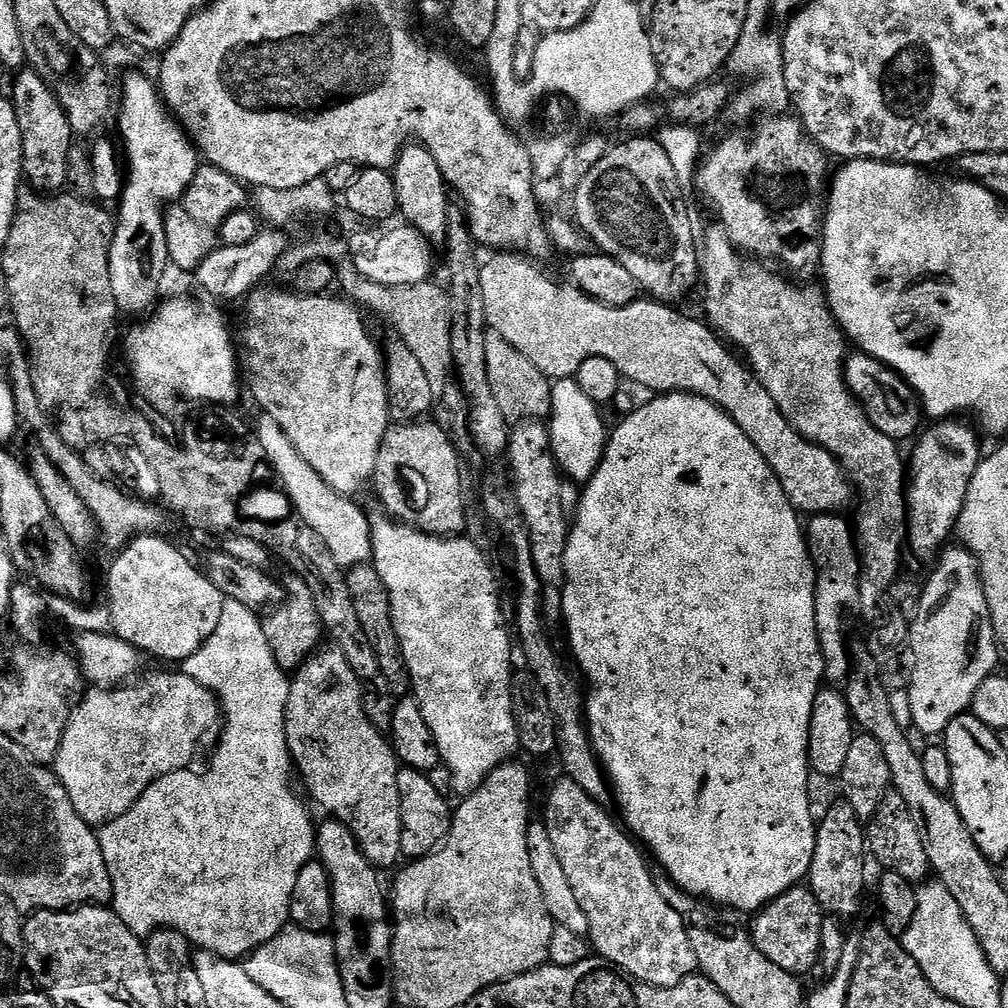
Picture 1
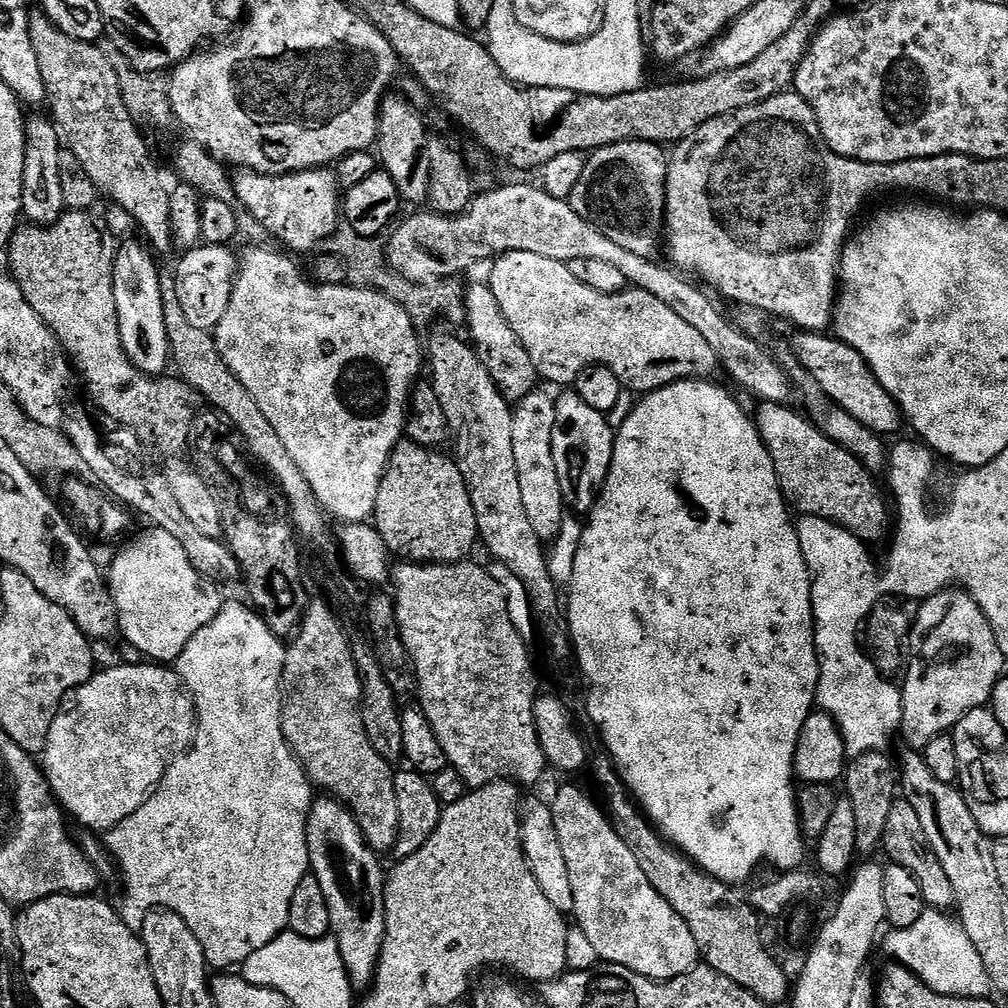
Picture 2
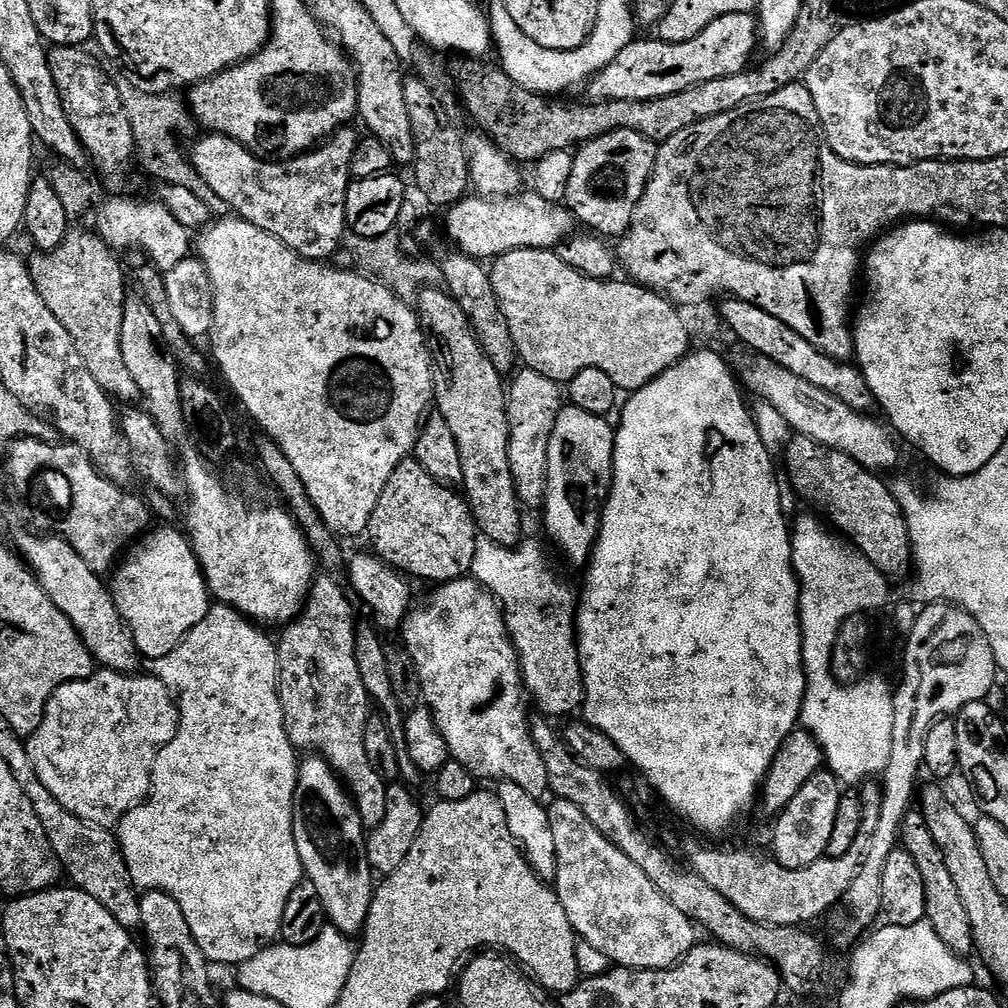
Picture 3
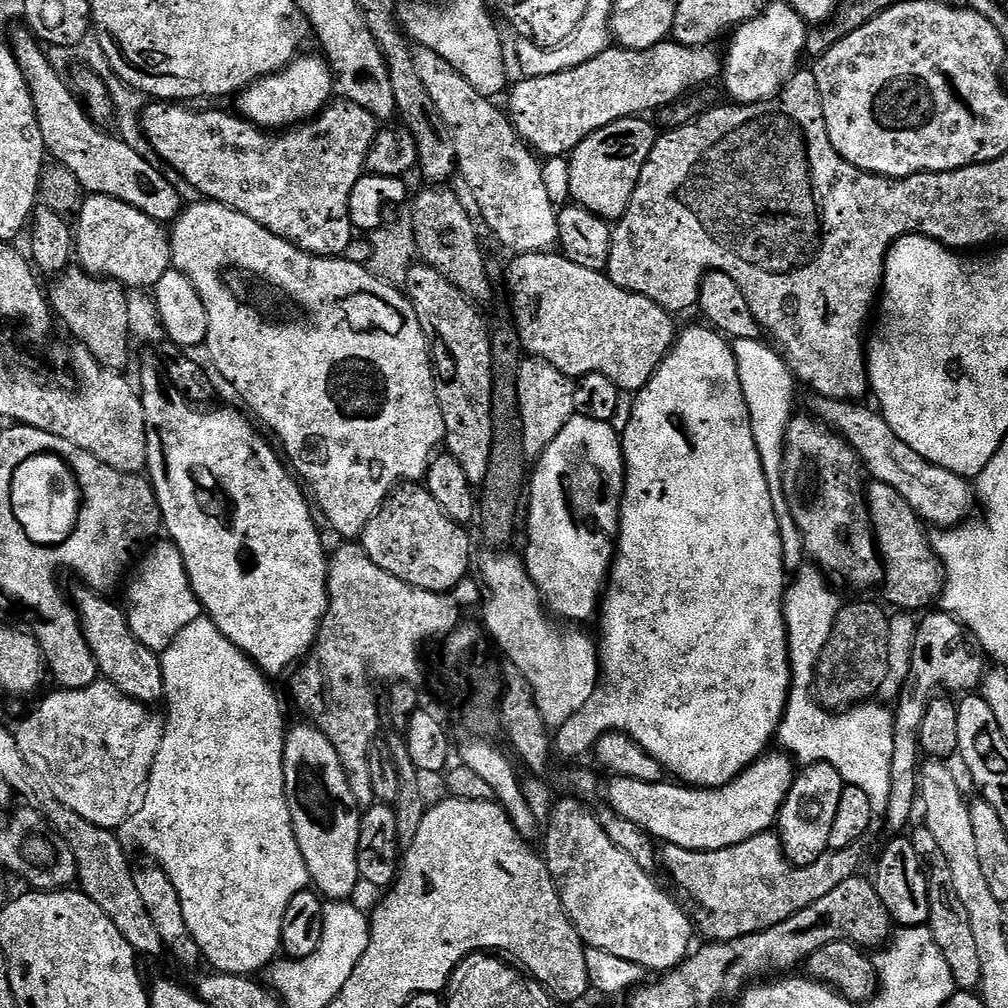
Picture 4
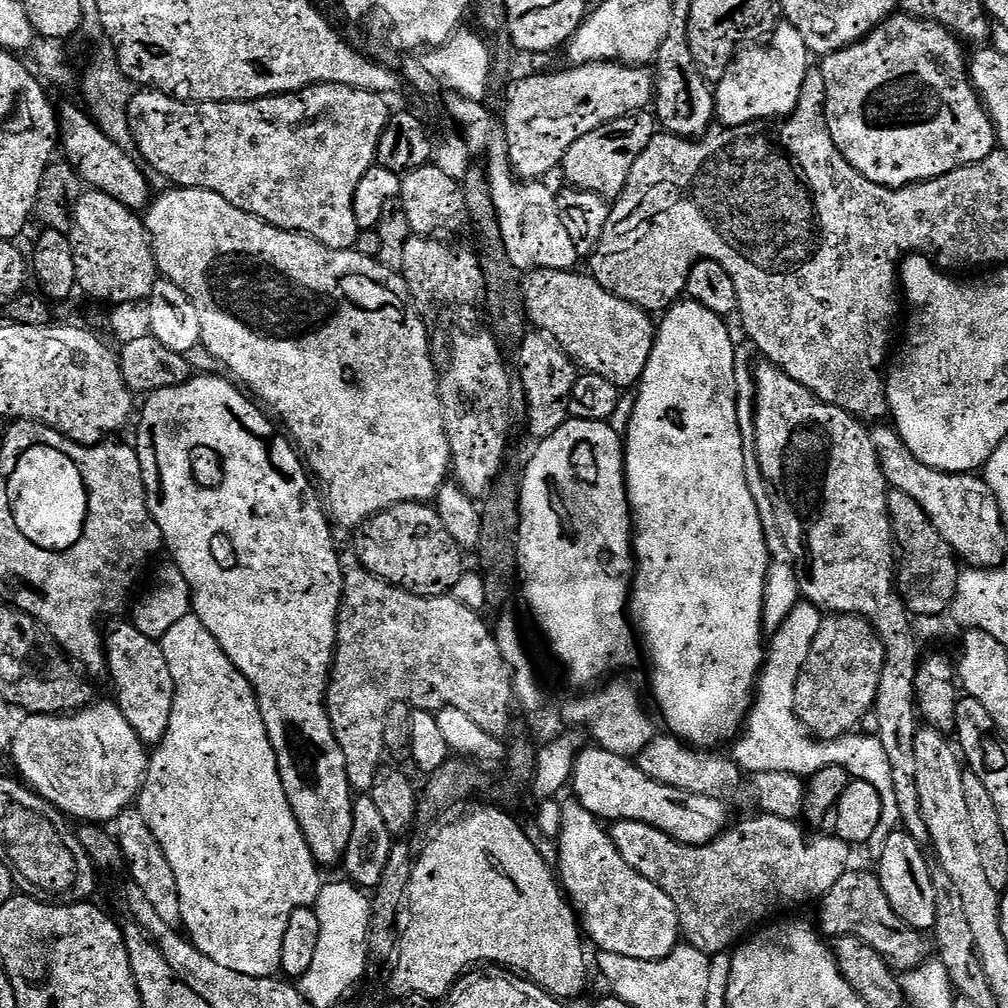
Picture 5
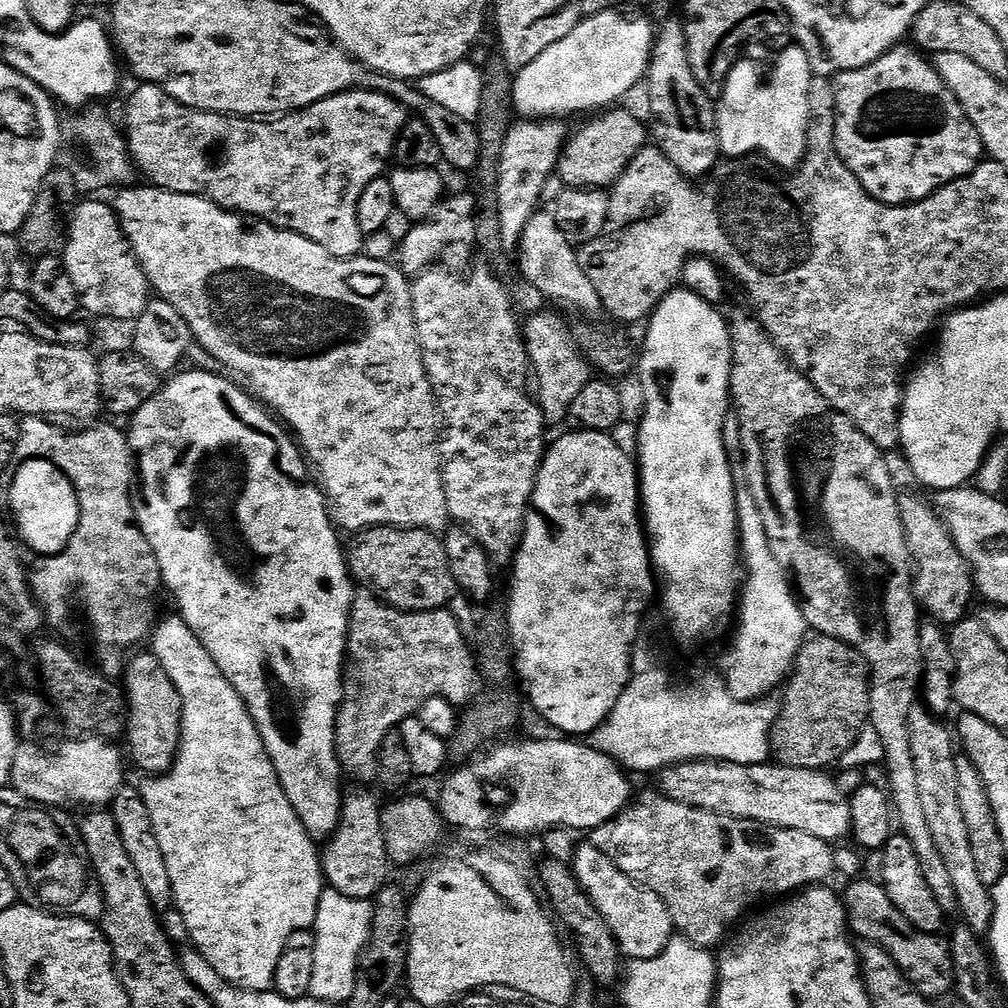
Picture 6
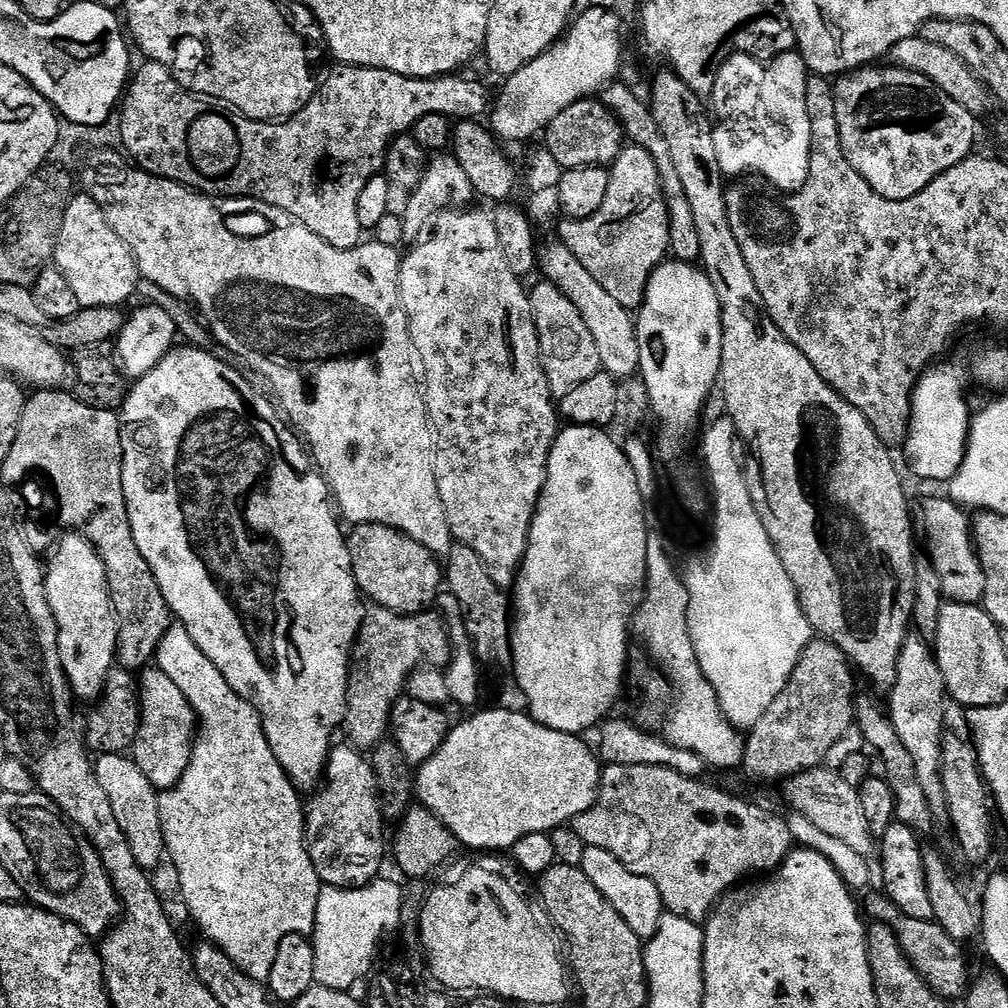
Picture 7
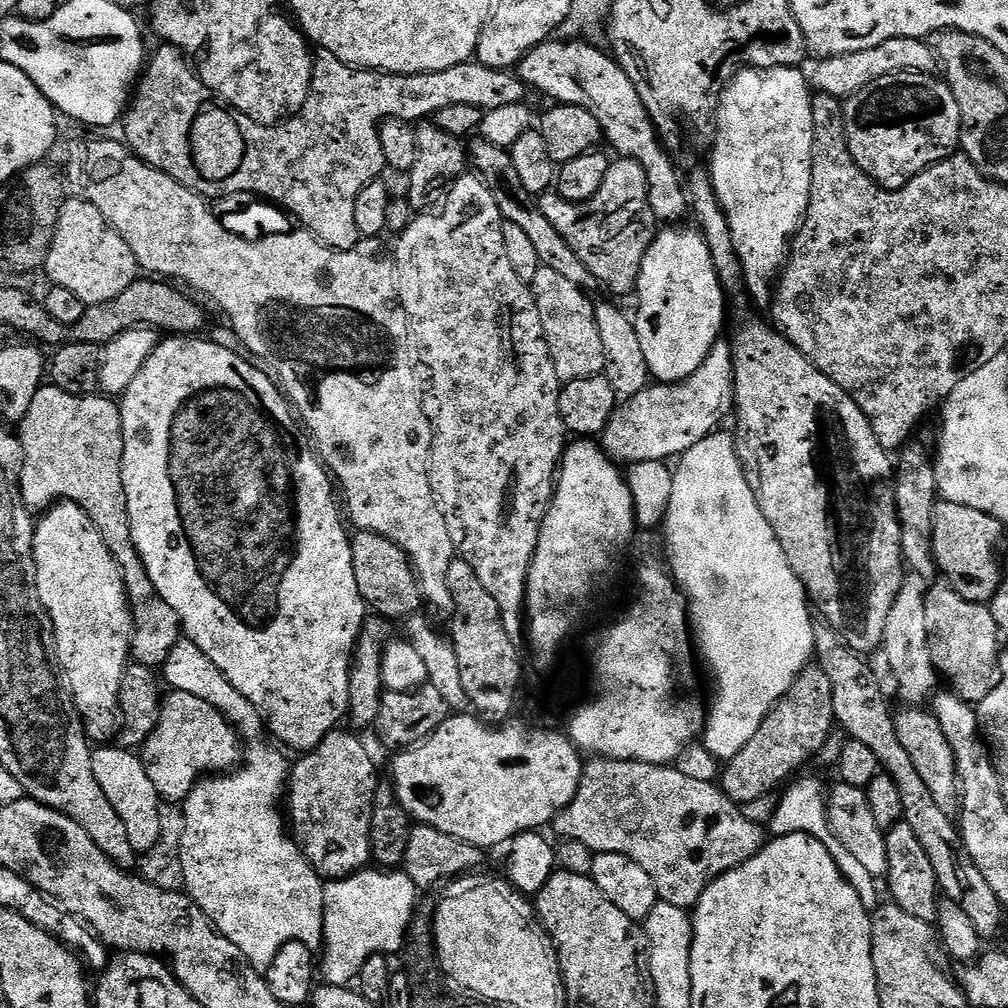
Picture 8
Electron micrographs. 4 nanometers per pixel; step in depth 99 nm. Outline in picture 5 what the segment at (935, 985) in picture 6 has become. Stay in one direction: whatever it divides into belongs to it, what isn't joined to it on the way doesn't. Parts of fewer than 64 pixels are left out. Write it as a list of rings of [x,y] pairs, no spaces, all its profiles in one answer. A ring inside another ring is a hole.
[[[875,871],[849,872],[842,874],[834,886],[818,901],[820,907],[820,924],[818,928],[825,937],[853,936],[862,938],[866,946],[878,950],[882,958],[897,973],[903,974],[923,964],[925,937],[911,928],[898,914],[894,914],[894,906],[890,906],[890,898],[886,898],[886,890],[882,890],[882,882]]]

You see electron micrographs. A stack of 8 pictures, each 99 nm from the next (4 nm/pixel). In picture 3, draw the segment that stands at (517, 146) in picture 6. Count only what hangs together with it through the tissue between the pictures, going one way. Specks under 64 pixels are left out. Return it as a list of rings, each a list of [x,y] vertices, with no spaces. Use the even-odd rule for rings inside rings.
[[[731,12],[710,22],[690,42],[674,44],[656,38],[640,39],[633,40],[610,66],[592,77],[587,88],[593,101],[653,100],[681,93],[716,78],[733,77],[749,67],[748,60],[758,48],[758,20],[748,12]]]

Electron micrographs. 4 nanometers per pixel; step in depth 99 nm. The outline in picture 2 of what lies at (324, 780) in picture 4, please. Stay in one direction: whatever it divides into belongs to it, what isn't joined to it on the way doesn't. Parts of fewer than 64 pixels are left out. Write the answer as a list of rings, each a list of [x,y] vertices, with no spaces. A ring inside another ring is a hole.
[[[324,794],[313,799],[312,809],[308,811],[306,822],[306,846],[310,854],[310,872],[315,876],[318,886],[322,886],[322,894],[326,897],[326,906],[330,910],[330,933],[338,942],[338,950],[342,954],[342,962],[346,966],[348,981],[353,989],[367,990],[376,978],[376,967],[384,941],[384,881],[385,869],[380,869],[381,857],[373,852],[366,842],[358,822],[349,808],[339,800]]]

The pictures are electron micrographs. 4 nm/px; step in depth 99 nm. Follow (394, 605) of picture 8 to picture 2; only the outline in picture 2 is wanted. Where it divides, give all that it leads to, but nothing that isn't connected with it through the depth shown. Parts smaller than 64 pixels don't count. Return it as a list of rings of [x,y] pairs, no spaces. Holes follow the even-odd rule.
[[[410,439],[396,445],[388,464],[384,467],[384,477],[378,486],[378,498],[374,513],[374,527],[386,542],[389,553],[404,562],[427,562],[429,564],[459,564],[467,561],[472,547],[477,547],[478,518],[474,518],[474,502],[470,502],[470,490],[462,478],[460,468],[451,455],[443,456],[443,451],[423,448]]]

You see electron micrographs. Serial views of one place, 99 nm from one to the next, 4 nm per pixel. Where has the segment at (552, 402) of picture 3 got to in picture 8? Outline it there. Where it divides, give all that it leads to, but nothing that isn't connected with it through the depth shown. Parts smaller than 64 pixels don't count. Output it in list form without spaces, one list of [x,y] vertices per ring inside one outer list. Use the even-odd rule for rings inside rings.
[[[541,266],[538,274],[534,274],[532,297],[536,300],[538,314],[542,318],[542,330],[546,342],[550,346],[550,358],[554,362],[554,370],[562,382],[590,378],[603,373],[606,354],[602,350],[602,334],[598,334],[596,307],[589,293],[583,288],[574,286],[562,274]]]

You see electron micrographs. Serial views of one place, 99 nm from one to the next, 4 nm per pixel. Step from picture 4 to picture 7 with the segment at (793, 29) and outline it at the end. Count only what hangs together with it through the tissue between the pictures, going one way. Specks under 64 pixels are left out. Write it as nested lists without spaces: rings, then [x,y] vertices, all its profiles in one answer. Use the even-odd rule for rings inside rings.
[[[795,51],[765,64],[754,62],[751,56],[737,54],[722,65],[711,94],[711,99],[716,100],[716,125],[712,137],[718,150],[718,166],[725,177],[739,178],[745,174],[755,174],[764,177],[785,194],[798,191],[806,182],[812,153],[810,114],[806,110],[806,82],[809,75],[804,59]]]

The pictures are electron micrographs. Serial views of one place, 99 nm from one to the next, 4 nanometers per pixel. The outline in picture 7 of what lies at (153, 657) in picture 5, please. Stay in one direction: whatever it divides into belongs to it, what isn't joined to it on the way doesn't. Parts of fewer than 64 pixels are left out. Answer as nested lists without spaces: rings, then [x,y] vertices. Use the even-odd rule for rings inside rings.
[[[149,666],[143,669],[139,673],[138,683],[140,686],[140,725],[136,740],[130,749],[130,755],[136,761],[138,770],[142,770],[146,778],[150,778],[150,782],[157,790],[173,788],[182,778],[182,774],[186,774],[186,766],[190,766],[192,745],[198,731],[196,711],[190,706],[190,702],[186,702],[186,694],[182,694],[182,690],[178,690],[178,685],[158,667]]]

